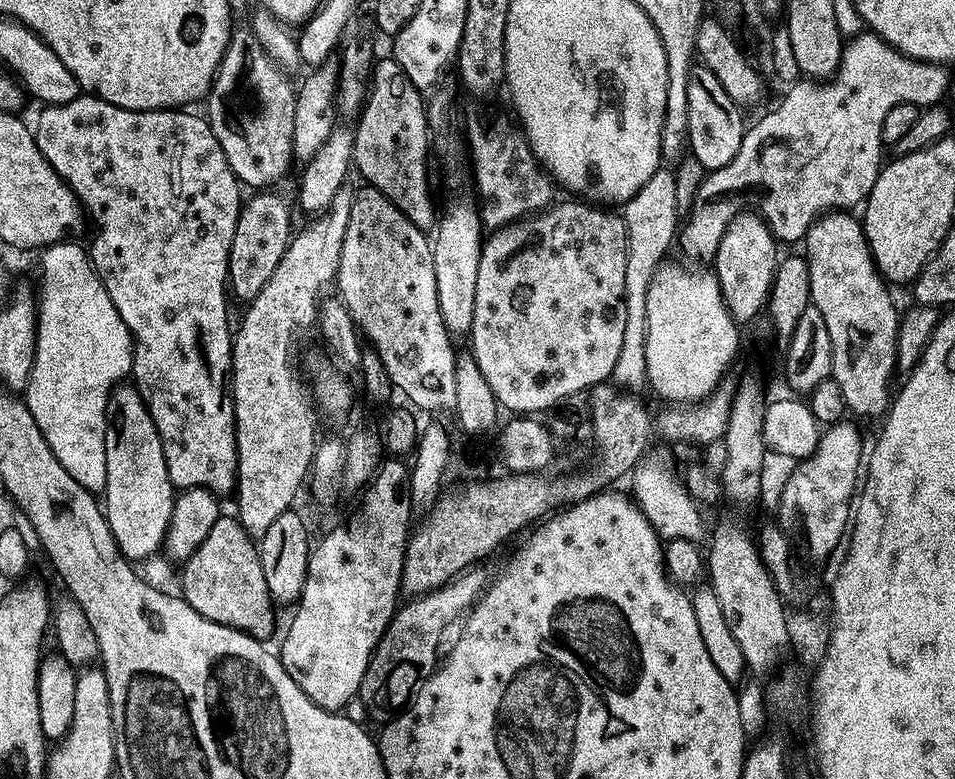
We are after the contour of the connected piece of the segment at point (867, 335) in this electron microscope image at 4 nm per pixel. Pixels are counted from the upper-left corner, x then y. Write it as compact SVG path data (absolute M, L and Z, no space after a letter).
M844 210L826 212L810 226L802 247L810 274L810 304L821 311L827 333L830 334L830 350L833 354L831 379L836 380L838 390L842 390L844 407L851 415L853 412L856 416L883 417L890 403L888 387L892 384L892 371L898 368L896 330L900 325L900 316L888 293L889 285L872 260L868 239L864 237L863 223Z

